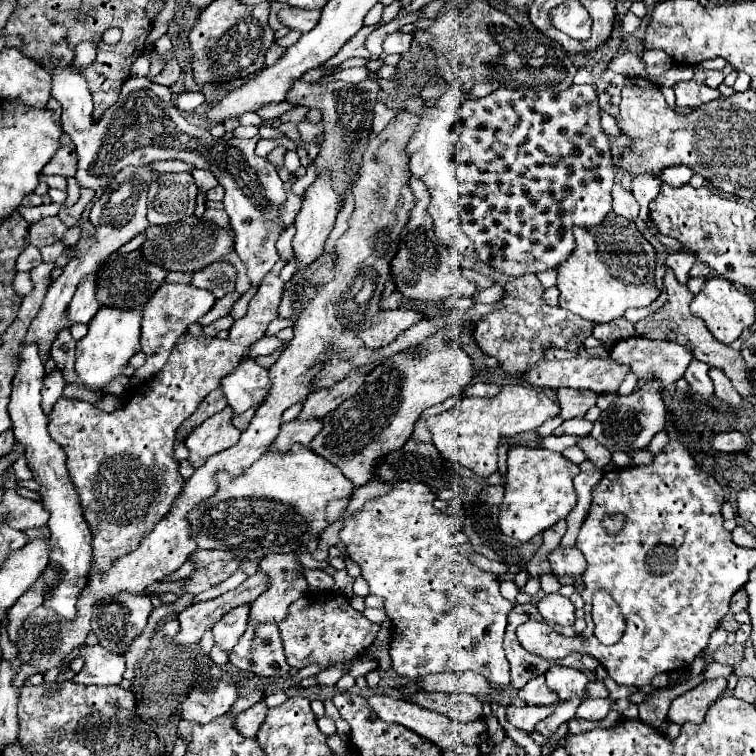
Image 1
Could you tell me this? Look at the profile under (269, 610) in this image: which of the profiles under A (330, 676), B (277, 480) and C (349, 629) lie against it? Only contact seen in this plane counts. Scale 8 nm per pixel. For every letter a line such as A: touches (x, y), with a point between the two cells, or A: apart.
A: apart
B: touches (278, 553)
C: touches (291, 604)

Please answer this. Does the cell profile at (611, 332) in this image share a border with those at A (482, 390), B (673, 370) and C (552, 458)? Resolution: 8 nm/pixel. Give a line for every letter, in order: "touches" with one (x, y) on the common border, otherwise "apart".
A: apart
B: touches (624, 338)
C: apart

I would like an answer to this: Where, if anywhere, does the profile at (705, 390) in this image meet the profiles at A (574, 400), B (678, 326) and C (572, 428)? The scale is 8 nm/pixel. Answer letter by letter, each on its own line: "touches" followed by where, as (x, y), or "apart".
A: apart
B: touches (703, 362)
C: apart

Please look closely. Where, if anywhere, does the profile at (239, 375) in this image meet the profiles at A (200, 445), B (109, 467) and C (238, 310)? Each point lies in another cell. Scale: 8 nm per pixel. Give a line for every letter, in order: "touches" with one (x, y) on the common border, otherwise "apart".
A: touches (231, 409)
B: touches (231, 371)
C: apart

